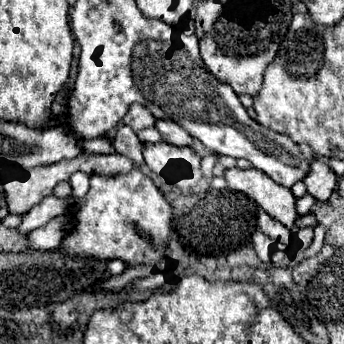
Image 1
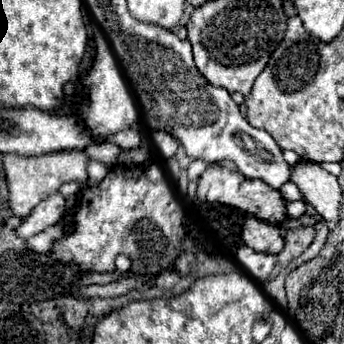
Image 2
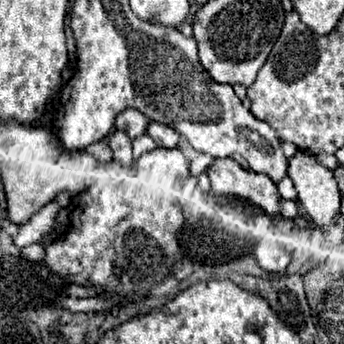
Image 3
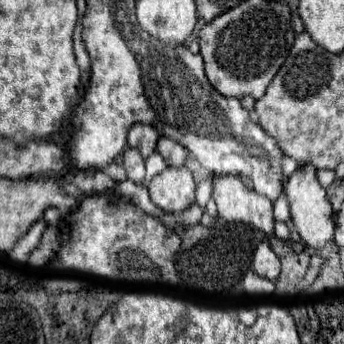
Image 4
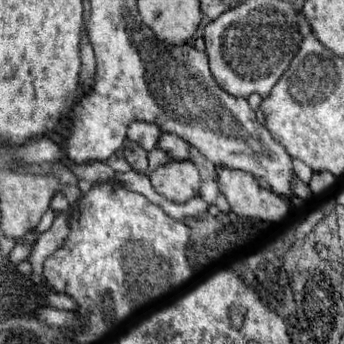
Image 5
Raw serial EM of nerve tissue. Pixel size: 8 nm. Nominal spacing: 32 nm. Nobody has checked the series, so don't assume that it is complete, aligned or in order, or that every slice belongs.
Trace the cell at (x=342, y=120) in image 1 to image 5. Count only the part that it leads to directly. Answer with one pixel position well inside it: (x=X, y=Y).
(x=331, y=110)

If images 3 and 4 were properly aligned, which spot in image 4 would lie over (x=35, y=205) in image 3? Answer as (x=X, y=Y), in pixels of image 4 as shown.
(x=23, y=224)

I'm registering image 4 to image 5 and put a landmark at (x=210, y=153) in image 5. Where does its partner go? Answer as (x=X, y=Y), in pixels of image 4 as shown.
(x=203, y=156)

